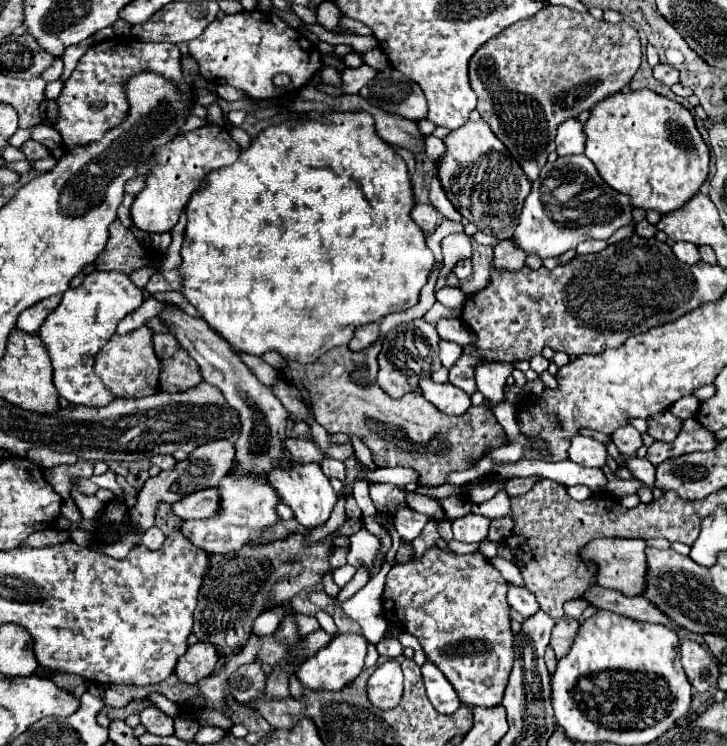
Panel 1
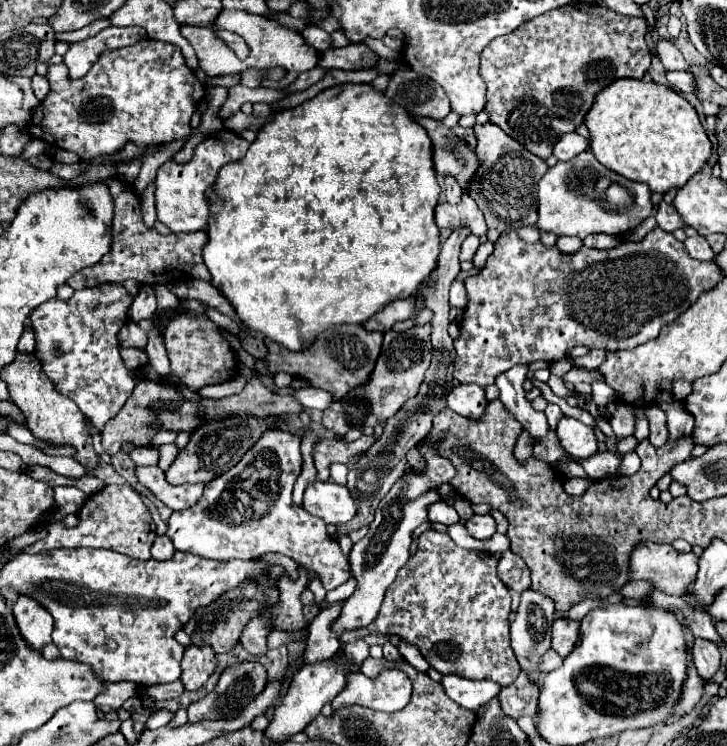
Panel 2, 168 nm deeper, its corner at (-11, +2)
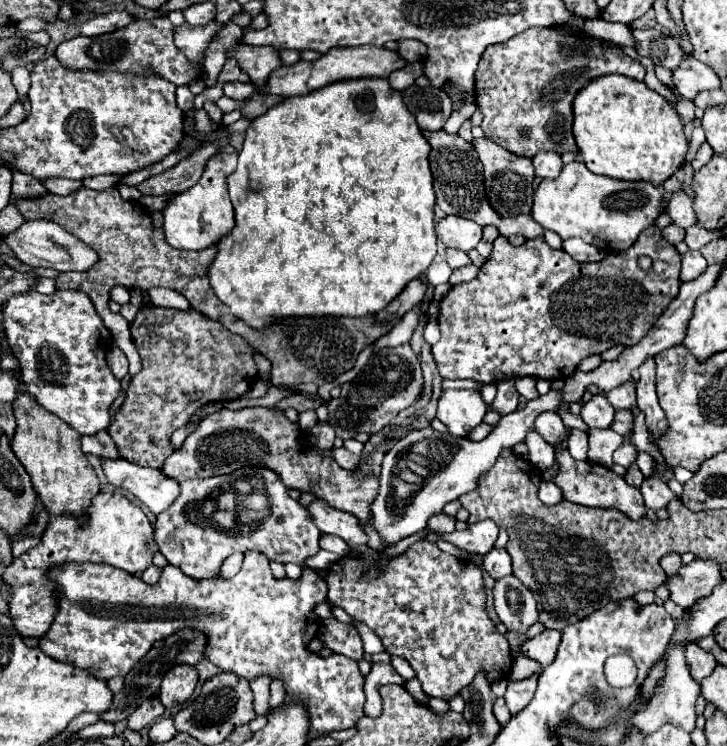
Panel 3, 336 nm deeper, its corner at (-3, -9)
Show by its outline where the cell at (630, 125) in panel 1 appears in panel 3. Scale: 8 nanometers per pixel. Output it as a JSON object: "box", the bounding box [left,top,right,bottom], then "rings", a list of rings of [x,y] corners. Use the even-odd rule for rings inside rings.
{"box":[573,76,689,186],"rings":[[[601,76],[599,80],[593,80],[589,86],[585,86],[583,92],[579,92],[573,102],[573,114],[573,134],[577,140],[577,148],[583,156],[585,166],[593,174],[625,182],[651,182],[653,186],[661,186],[685,164],[689,142],[683,132],[679,114],[675,112],[673,104],[669,104],[657,92],[649,90],[643,82],[631,80],[627,76]]]}

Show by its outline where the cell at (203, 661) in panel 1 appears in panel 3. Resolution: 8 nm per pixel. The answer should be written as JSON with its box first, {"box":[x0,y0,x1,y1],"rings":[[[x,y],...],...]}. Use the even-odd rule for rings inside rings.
{"box":[159,664,199,708],"rings":[[[179,664],[171,668],[171,672],[165,674],[161,688],[159,688],[159,700],[163,702],[165,708],[183,704],[191,698],[197,682],[199,682],[197,668],[189,664]]]}

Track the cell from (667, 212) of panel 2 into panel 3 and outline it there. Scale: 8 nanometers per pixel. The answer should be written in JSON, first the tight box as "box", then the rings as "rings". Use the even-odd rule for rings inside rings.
{"box":[661,224,685,244],"rings":[[[669,224],[667,228],[663,228],[663,230],[661,230],[661,234],[663,234],[663,238],[665,238],[669,244],[677,244],[677,242],[681,242],[681,240],[683,240],[685,230],[683,230],[683,228],[679,228],[679,226],[675,226],[675,224]]]}

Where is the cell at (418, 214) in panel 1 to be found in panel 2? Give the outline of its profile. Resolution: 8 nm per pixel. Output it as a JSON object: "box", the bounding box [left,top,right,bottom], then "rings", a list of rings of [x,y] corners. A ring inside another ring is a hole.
{"box":[435,195,487,235],"rings":[[[463,195],[463,203],[439,203],[435,207],[435,221],[439,229],[459,229],[467,227],[471,235],[485,235],[487,233],[487,223],[481,213],[481,209],[471,201],[471,197]]]}

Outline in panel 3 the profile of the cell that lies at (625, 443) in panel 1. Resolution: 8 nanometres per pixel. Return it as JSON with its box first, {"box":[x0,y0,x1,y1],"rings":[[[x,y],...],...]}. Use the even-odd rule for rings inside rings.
{"box":[581,392,615,428],"rings":[[[599,392],[583,404],[581,418],[585,420],[585,424],[589,424],[589,428],[611,428],[615,420],[615,408],[607,402],[605,394]]]}

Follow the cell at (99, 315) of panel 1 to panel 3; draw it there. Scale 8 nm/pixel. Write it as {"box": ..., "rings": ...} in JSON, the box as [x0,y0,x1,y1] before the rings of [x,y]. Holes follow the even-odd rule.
{"box":[3,290,121,436],"rings":[[[35,290],[35,292],[31,292],[31,296],[17,296],[15,300],[9,300],[9,302],[5,304],[5,308],[3,308],[3,318],[5,318],[5,328],[7,328],[5,340],[7,340],[9,348],[13,350],[15,358],[19,360],[19,366],[21,366],[21,380],[23,380],[25,390],[27,390],[29,394],[33,394],[35,400],[37,400],[45,410],[49,410],[49,412],[53,412],[55,416],[59,416],[61,420],[65,420],[65,422],[67,422],[73,430],[77,430],[81,436],[95,436],[97,432],[105,430],[105,428],[109,426],[109,422],[111,422],[111,406],[113,406],[113,402],[115,402],[115,400],[119,398],[119,394],[121,394],[121,382],[113,376],[113,372],[109,370],[109,366],[107,366],[107,362],[105,362],[105,352],[107,352],[109,346],[111,346],[111,334],[109,334],[109,330],[105,328],[101,316],[97,314],[95,304],[91,302],[91,298],[89,298],[87,294],[83,294],[83,292],[79,292],[79,290],[57,290],[53,296],[43,296],[43,294],[39,294],[39,292]]]}

